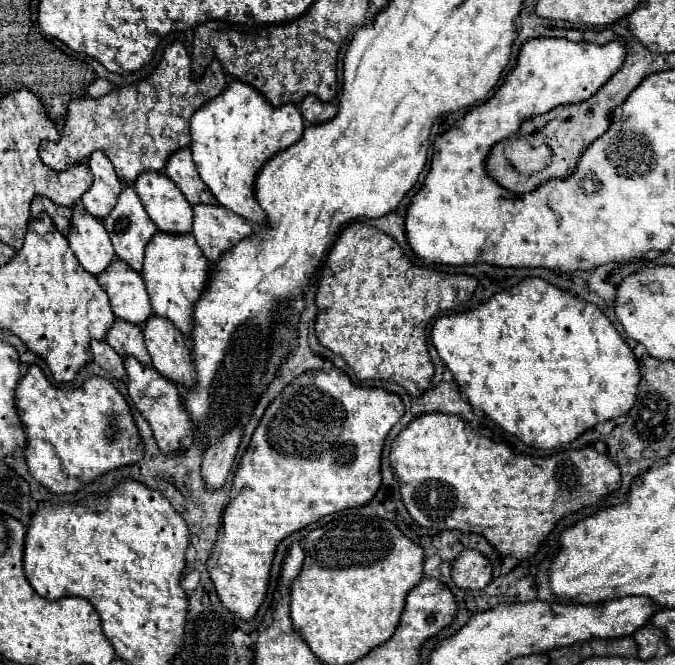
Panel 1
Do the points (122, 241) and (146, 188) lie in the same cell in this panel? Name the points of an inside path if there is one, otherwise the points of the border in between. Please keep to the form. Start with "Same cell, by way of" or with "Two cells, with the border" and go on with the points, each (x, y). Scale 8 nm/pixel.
Two cells, with the border (133, 186), (145, 207), (146, 213), (151, 217), (158, 231)

